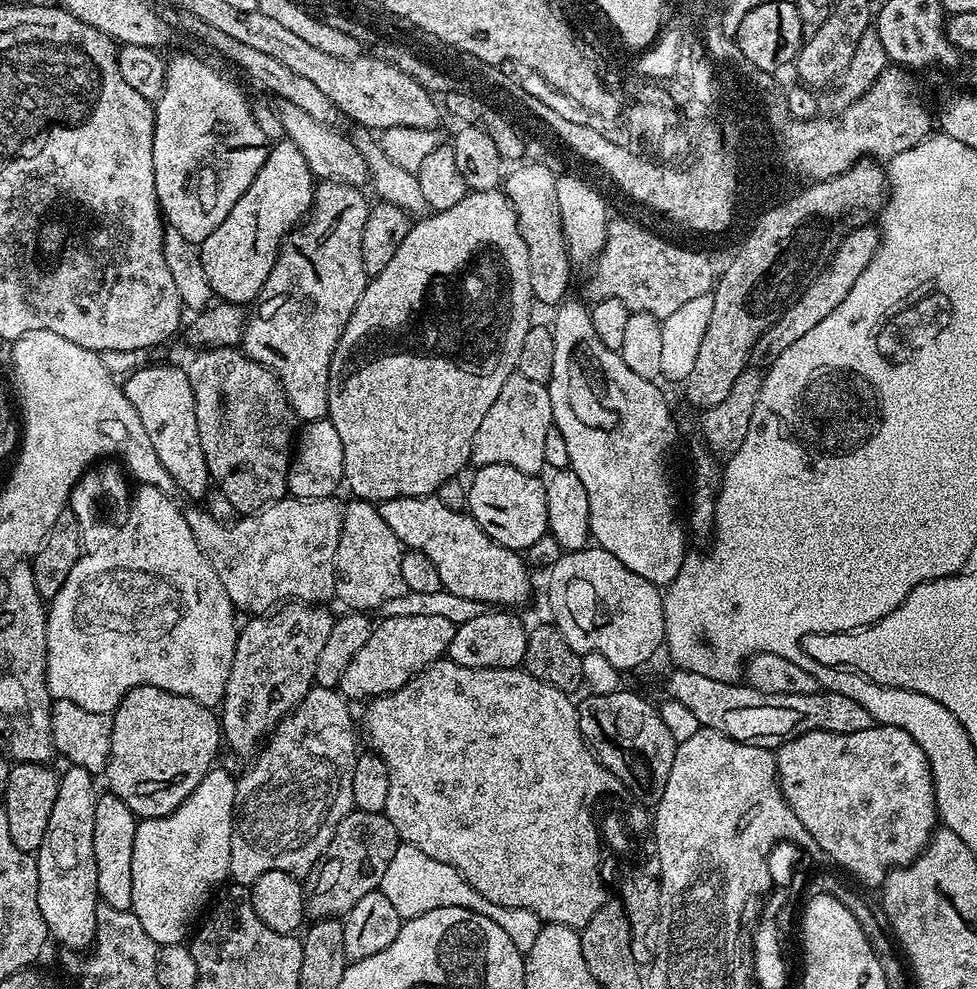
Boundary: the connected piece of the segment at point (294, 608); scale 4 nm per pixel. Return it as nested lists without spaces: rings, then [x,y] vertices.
[[[288,602],[249,620],[252,621],[236,634],[234,662],[218,715],[227,747],[229,744],[238,755],[252,758],[265,737],[313,688],[318,654],[322,654],[322,646],[326,646],[337,617],[332,616],[328,606],[316,602]]]

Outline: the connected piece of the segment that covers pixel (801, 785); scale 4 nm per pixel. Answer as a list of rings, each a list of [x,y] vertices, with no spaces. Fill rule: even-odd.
[[[876,724],[870,730],[858,730],[858,734],[834,734],[814,730],[785,740],[775,749],[775,753],[776,776],[780,779],[780,789],[790,810],[794,810],[794,815],[798,817],[798,822],[802,822],[802,826],[806,826],[806,830],[814,838],[814,842],[818,842],[818,846],[824,851],[824,855],[829,861],[832,859],[838,867],[845,868],[849,872],[849,874],[847,873],[849,877],[857,876],[866,887],[879,889],[892,869],[903,868],[905,864],[918,858],[918,854],[932,839],[932,833],[938,827],[938,813],[930,762],[922,750],[922,746],[918,746],[918,742],[914,742],[914,738],[910,738],[910,734],[906,734],[906,730],[898,730],[898,726],[889,724]]]

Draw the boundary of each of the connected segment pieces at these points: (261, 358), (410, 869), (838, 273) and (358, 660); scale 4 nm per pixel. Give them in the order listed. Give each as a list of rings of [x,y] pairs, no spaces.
[[[325,180],[315,185],[310,215],[284,237],[280,253],[270,270],[270,278],[266,278],[264,289],[260,291],[244,326],[244,355],[266,366],[278,377],[300,422],[322,420],[328,415],[328,367],[338,346],[338,338],[342,338],[342,330],[346,322],[350,322],[350,314],[354,314],[354,306],[358,306],[358,298],[362,298],[362,290],[370,279],[362,262],[362,230],[370,201],[360,192],[363,191],[357,185],[337,180]]]
[[[401,842],[398,850],[394,850],[394,858],[390,858],[390,866],[386,866],[386,874],[382,874],[382,882],[378,889],[398,910],[401,918],[426,914],[430,910],[438,910],[442,906],[462,906],[466,910],[474,910],[502,926],[510,942],[518,946],[518,950],[527,954],[530,946],[534,946],[538,938],[542,922],[534,910],[522,910],[514,906],[498,906],[494,902],[486,902],[474,886],[466,882],[466,878],[454,866],[446,866],[446,862],[438,862],[438,858],[430,858],[430,854],[422,854],[414,846]]]
[[[875,227],[853,228],[850,234],[846,234],[842,242],[836,245],[836,251],[833,252],[832,259],[825,264],[824,271],[817,274],[806,291],[793,299],[778,318],[778,322],[771,324],[758,338],[758,342],[754,342],[751,363],[761,364],[761,366],[773,364],[778,354],[782,354],[782,350],[794,346],[794,342],[798,342],[798,338],[805,336],[808,331],[814,330],[814,326],[818,326],[822,318],[827,318],[831,312],[838,310],[838,306],[842,306],[842,298],[846,298],[846,294],[854,290],[854,282],[858,282],[858,274],[862,274],[862,270],[870,266],[878,245],[880,245],[880,233]]]
[[[414,614],[413,616],[384,616],[381,624],[373,627],[370,638],[366,638],[366,646],[350,658],[350,666],[342,674],[338,691],[349,701],[367,702],[374,696],[385,696],[388,692],[396,692],[406,686],[415,678],[423,668],[429,668],[435,660],[441,659],[450,646],[450,638],[454,638],[456,625],[451,624],[447,618],[433,618],[427,614]]]

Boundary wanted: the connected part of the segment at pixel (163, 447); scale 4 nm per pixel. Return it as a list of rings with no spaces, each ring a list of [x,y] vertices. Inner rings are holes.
[[[156,364],[153,368],[140,366],[127,373],[122,387],[134,410],[138,410],[138,418],[142,418],[146,434],[150,434],[154,454],[158,454],[158,462],[162,462],[170,474],[173,485],[192,499],[189,501],[203,501],[210,491],[210,477],[206,458],[202,454],[202,442],[198,438],[194,390],[190,386],[187,371],[183,367],[175,368],[172,364]]]

